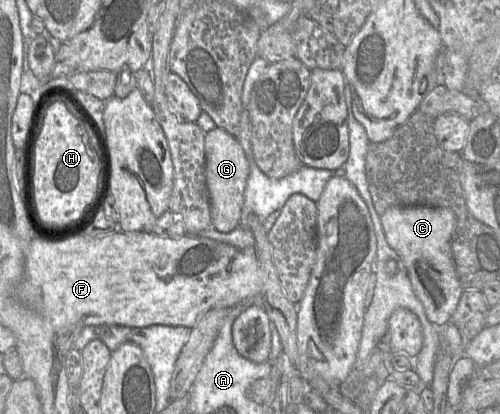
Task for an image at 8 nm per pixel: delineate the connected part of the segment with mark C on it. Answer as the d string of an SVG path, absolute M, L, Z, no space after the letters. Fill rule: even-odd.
M392 206L381 215L380 220L389 245L400 255L405 264L414 293L423 304L427 319L437 327L443 328L451 321L464 291L458 279L451 250L451 237L457 221L455 213L445 207Z

